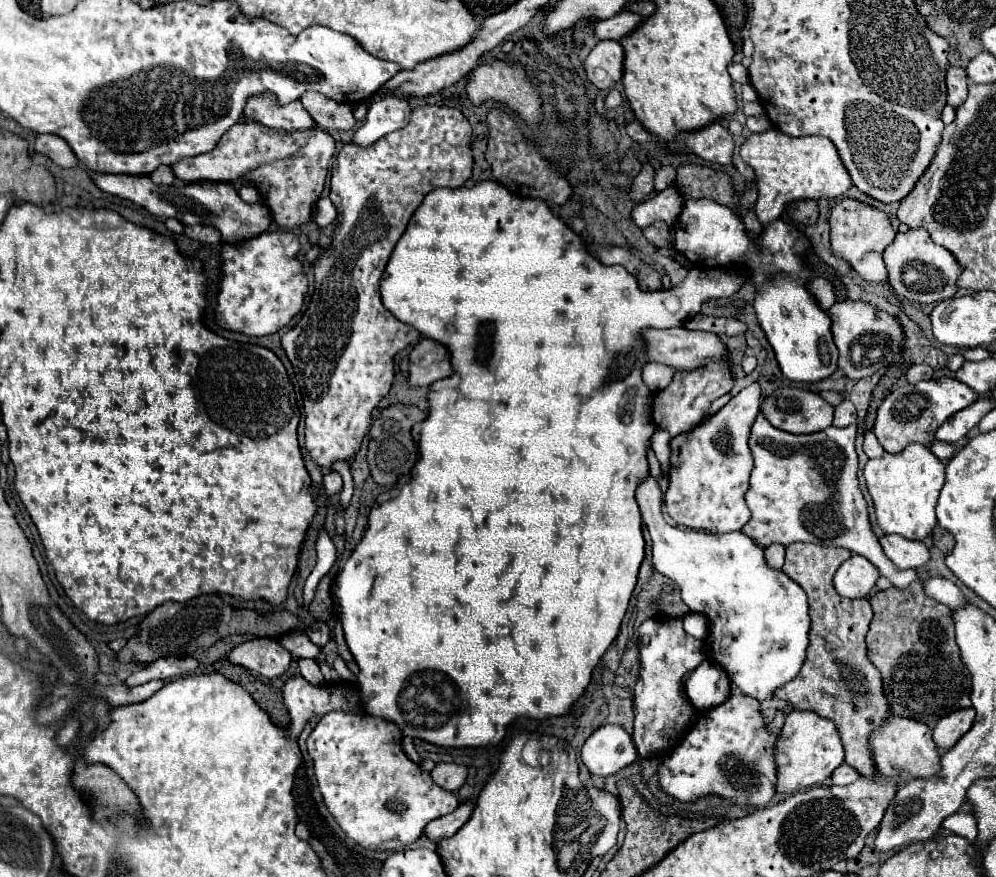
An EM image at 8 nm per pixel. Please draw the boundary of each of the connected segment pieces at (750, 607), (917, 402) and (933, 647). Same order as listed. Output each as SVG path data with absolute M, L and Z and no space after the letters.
M648 476L636 492L636 500L642 510L642 520L650 530L652 552L654 552L654 570L668 576L682 594L682 600L692 612L704 614L708 618L708 638L704 640L704 654L712 662L720 664L728 674L730 682L742 690L742 694L756 700L772 700L778 686L784 686L798 676L804 660L806 648L810 644L810 614L808 598L804 590L784 576L782 568L770 568L764 558L764 548L756 546L748 534L736 530L732 534L712 534L706 530L680 530L662 518L660 500L662 490L656 478Z
M946 376L938 380L900 386L892 390L880 404L876 422L874 422L874 434L878 436L878 442L882 444L882 448L890 454L898 454L912 442L928 446L934 442L934 434L942 426L942 422L952 414L960 412L962 408L970 406L976 398L978 396L972 388L958 382L956 378L946 378Z
M918 582L910 584L906 590L888 588L888 590L876 592L870 598L870 604L874 610L874 618L866 634L868 658L882 674L884 696L888 698L890 712L894 712L894 716L912 718L934 728L934 724L946 714L952 714L960 708L970 708L972 706L970 702L972 678L958 654L958 644L954 640L952 612L948 610L948 606L938 604L936 600L928 598Z

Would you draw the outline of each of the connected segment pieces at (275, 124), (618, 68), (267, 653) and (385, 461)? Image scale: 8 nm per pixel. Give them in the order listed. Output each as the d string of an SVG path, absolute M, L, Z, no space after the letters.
M256 94L248 98L244 106L244 116L248 120L280 130L304 130L316 126L300 100L278 106L278 98L274 94Z
M600 40L582 62L582 68L590 84L600 90L610 90L622 78L622 60L624 50L620 42Z
M252 638L228 652L228 660L266 678L282 676L292 660L290 652L274 638Z
M392 404L386 406L380 416L372 422L370 426L370 444L368 444L368 466L370 466L370 474L374 478L376 484L380 486L394 486L398 476L408 474L412 470L412 466L416 464L418 452L416 452L416 444L412 440L412 426L420 420L426 418L426 412L422 412L424 408L416 408L416 406L406 406L406 404Z

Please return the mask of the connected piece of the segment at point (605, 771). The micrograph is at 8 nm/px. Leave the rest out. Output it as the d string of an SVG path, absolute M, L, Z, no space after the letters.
M618 724L600 726L584 742L580 756L590 774L598 778L614 776L638 758L632 736Z

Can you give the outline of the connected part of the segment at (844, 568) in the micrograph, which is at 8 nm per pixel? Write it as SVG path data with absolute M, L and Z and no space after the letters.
M850 556L834 574L834 588L844 598L866 598L880 578L878 570L864 556Z

